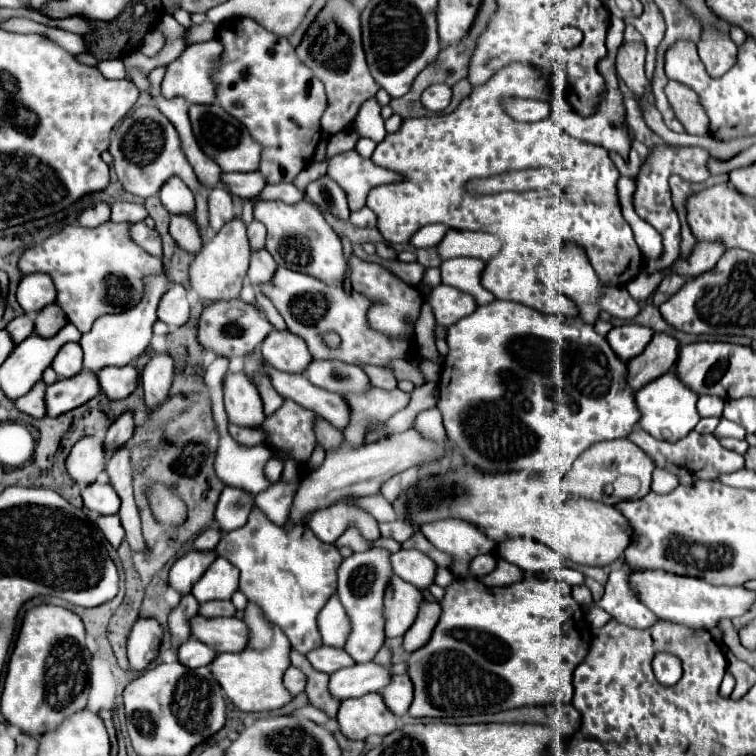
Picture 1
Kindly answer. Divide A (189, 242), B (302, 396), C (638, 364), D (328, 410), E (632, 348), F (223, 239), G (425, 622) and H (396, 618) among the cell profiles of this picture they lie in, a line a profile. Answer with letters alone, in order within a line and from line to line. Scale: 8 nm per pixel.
A
B D
C
E
F
G
H

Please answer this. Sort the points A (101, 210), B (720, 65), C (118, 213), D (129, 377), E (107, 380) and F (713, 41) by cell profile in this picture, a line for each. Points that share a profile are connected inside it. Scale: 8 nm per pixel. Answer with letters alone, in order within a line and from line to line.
A
B F
C
D E

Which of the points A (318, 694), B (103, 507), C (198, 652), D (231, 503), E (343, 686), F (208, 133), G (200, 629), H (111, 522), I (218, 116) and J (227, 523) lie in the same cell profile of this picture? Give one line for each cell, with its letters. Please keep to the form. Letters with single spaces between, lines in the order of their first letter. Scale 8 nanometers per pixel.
A
B
C
D J
E
F I
G
H

